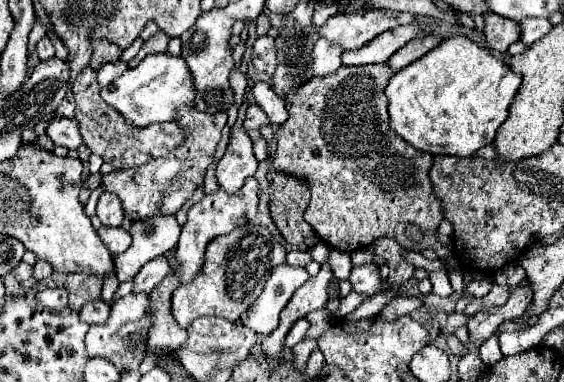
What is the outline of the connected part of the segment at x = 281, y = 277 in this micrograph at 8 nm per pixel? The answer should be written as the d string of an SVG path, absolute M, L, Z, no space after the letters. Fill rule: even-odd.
M281 264L273 268L265 290L261 292L259 300L253 302L243 314L241 322L257 334L271 334L279 324L279 314L291 300L293 292L301 288L309 280L305 268Z

